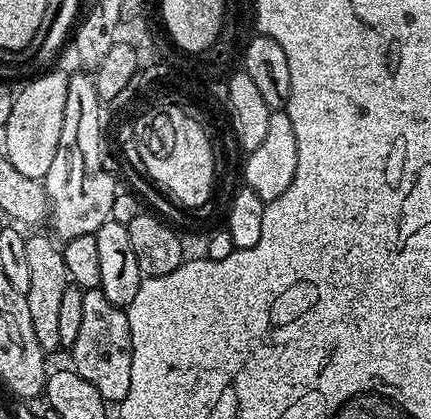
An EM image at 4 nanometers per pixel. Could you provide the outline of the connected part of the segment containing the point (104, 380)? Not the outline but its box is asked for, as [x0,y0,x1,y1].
[70,289,132,403]

